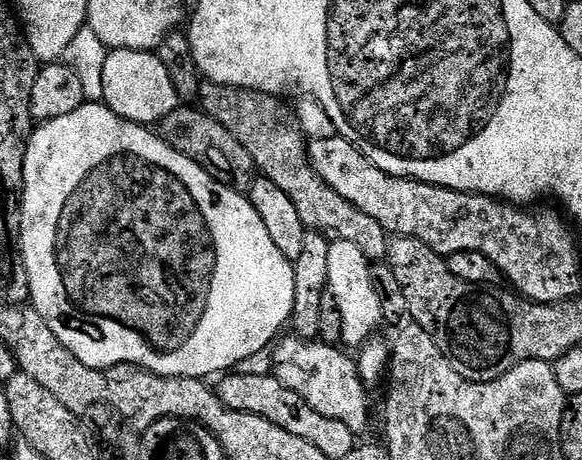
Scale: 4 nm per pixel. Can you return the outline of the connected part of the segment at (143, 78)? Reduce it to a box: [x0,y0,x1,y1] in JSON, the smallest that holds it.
[102,50,182,127]

